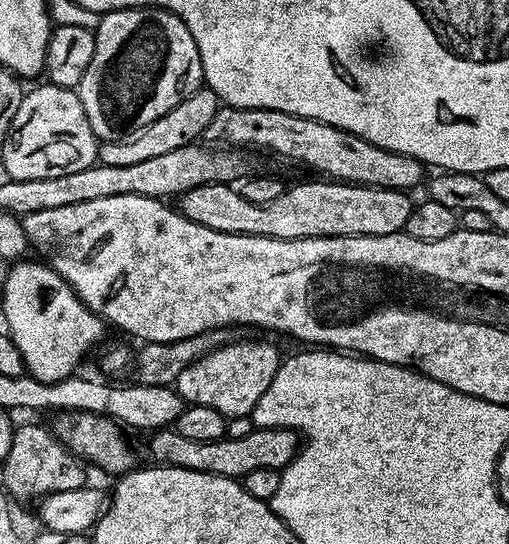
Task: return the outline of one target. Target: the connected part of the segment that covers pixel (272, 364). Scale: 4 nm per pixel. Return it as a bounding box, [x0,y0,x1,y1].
[175,339,282,417]

